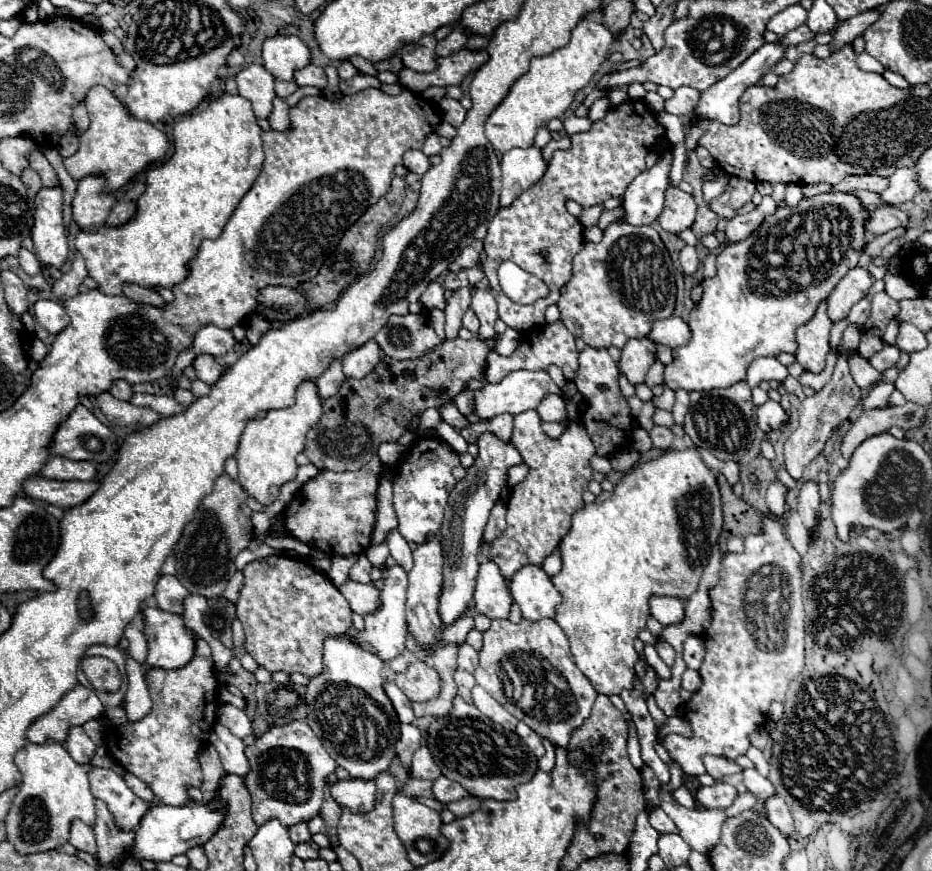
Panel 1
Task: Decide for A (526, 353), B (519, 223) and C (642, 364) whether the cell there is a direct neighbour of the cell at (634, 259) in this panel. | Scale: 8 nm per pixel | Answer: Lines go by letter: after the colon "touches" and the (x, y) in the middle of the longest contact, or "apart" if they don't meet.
A: touches (567, 328)
B: touches (571, 273)
C: touches (632, 338)

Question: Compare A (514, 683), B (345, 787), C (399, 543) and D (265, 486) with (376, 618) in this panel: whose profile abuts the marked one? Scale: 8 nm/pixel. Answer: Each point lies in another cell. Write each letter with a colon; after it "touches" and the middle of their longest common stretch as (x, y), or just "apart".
A: apart
B: apart
C: touches (402, 567)
D: apart

